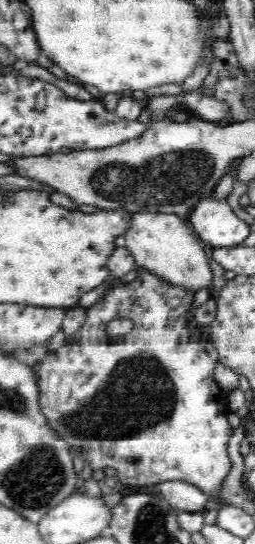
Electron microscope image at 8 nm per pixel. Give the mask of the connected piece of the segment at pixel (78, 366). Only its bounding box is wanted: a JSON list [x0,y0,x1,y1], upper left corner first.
[31,265,233,500]

